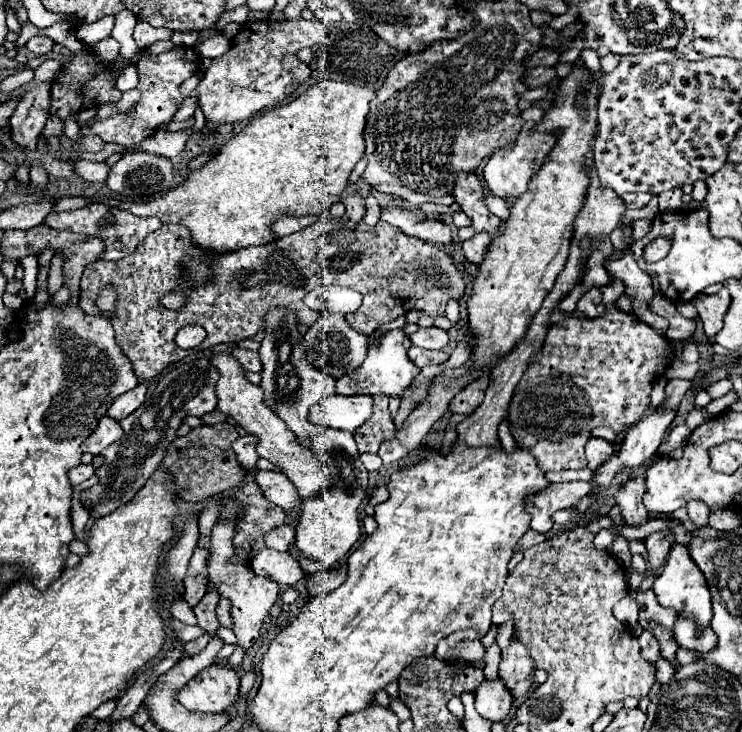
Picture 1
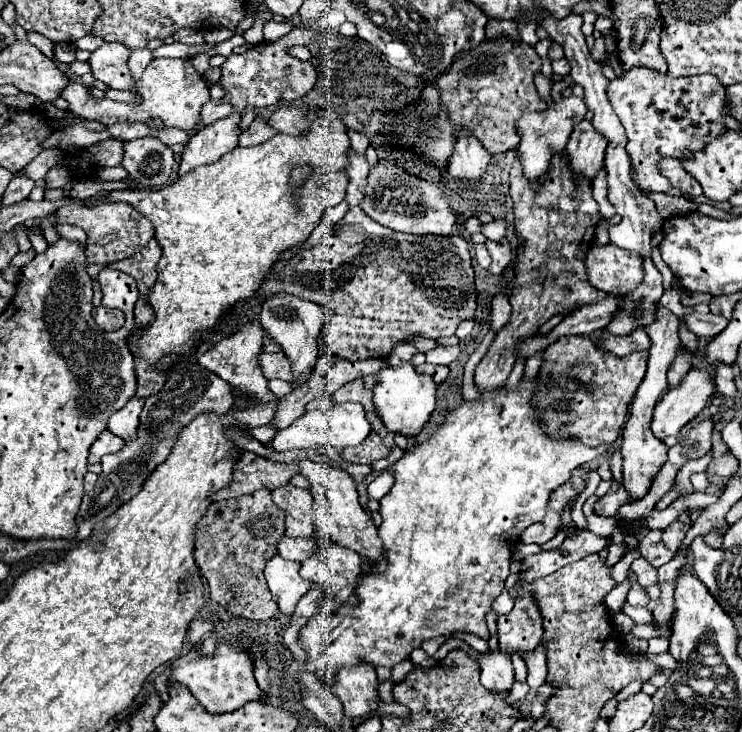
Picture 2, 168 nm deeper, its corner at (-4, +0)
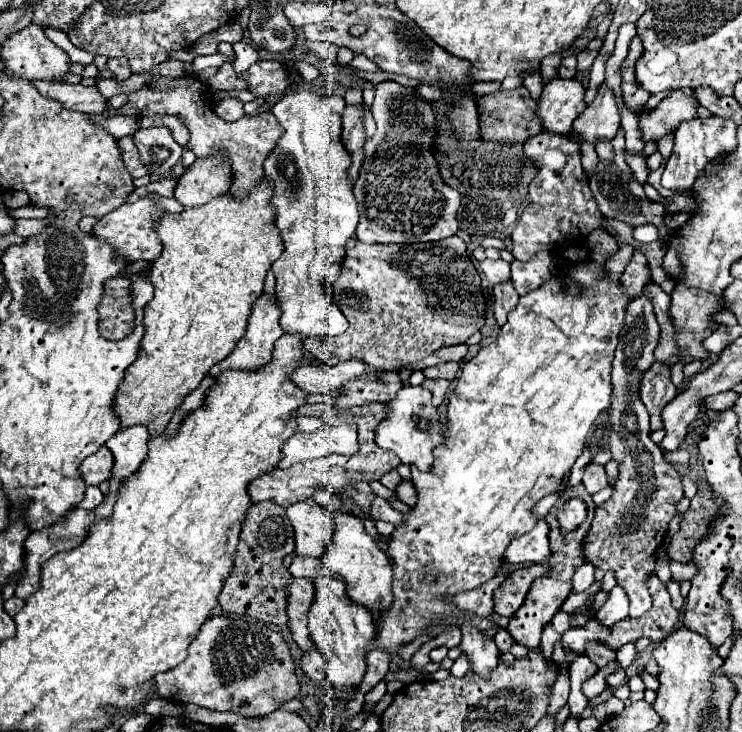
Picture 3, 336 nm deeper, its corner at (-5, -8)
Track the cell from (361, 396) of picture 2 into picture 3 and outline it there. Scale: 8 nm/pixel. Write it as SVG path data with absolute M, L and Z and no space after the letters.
M366 404L366 406L356 406L360 408L354 416L358 422L358 441L360 448L358 454L354 454L352 458L348 456L326 456L326 458L318 458L318 460L310 460L310 462L300 462L290 466L288 470L284 468L274 468L272 472L258 476L250 486L248 486L248 496L252 502L262 502L262 500L272 500L278 506L290 506L294 502L306 500L312 496L312 492L316 488L338 488L342 498L350 498L354 500L362 512L370 512L370 498L362 496L354 490L354 482L356 480L378 480L382 474L394 470L400 464L400 458L394 452L382 450L376 440L374 440L375 428L386 418L386 406L384 404Z

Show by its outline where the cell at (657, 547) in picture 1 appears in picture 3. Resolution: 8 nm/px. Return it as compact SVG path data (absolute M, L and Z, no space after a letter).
M698 478L698 494L690 500L690 508L684 512L680 530L672 536L668 544L668 556L676 562L690 562L692 548L710 532L710 516L722 504L722 500L712 496L708 482Z

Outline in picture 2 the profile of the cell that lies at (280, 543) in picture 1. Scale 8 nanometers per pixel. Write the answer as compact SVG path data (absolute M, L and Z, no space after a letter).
M283 536L279 540L279 554L287 560L297 560L303 562L319 552L319 544L313 538L303 538L303 540L291 540L289 536Z

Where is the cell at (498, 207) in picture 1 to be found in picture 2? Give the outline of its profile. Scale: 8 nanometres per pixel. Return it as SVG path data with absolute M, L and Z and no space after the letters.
M503 220L483 224L483 234L489 240L501 240L505 236L505 232L507 232L507 222L503 222Z

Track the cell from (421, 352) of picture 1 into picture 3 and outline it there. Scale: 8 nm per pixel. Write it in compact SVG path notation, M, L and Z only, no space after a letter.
M424 380L422 386L428 388L428 390L434 394L432 404L434 404L434 406L440 406L442 400L444 400L444 396L446 396L446 390L448 390L450 382L448 382L448 380Z

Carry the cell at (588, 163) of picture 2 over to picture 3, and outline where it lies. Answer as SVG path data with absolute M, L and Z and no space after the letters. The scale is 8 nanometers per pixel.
M606 84L598 86L598 96L592 106L584 110L582 116L572 124L572 140L586 140L590 144L610 142L620 128L620 112L616 108L612 90Z

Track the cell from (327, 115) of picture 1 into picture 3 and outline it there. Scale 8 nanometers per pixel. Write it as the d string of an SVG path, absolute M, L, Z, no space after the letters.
M264 174L244 200L236 200L228 190L224 196L216 196L216 200L210 200L204 206L186 208L180 214L164 214L156 220L156 234L164 248L150 270L154 298L144 306L142 324L146 332L140 340L138 358L126 370L124 382L116 394L120 426L146 424L150 436L156 436L156 432L168 424L176 404L180 404L182 398L200 384L210 366L218 364L228 356L228 352L232 352L246 330L252 304L264 290L266 270L282 254L280 232L276 232L274 224L272 182Z

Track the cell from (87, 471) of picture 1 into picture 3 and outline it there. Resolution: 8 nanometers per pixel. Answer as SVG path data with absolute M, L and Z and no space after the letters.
M88 486L88 488L86 488L86 496L84 496L84 500L82 500L78 506L92 510L92 508L96 508L102 500L104 500L104 496L102 496L100 488L98 488L98 486Z

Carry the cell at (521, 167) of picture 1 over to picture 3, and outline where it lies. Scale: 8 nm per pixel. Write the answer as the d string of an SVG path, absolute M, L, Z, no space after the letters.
M556 76L542 86L542 94L536 104L536 116L542 120L542 128L546 132L566 136L572 128L572 122L586 108L584 86L576 78L566 80Z

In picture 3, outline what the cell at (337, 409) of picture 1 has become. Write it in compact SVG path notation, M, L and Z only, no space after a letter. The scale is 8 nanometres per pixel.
M324 424L312 434L296 432L282 446L284 456L280 460L280 466L288 468L296 462L314 460L314 458L322 458L328 454L354 456L360 448L356 430L358 430L356 424L352 426L350 424L340 424L340 426Z

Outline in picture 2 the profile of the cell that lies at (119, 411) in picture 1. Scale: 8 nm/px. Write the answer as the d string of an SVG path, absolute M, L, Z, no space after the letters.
M131 398L119 412L115 412L109 418L107 430L113 432L115 436L123 438L123 442L131 442L137 438L137 426L139 426L139 414L143 410L145 400Z

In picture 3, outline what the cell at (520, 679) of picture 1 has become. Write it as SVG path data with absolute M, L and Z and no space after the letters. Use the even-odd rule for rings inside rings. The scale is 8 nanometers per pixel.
M580 484L580 486L572 488L572 490L568 490L568 492L558 500L558 504L552 506L552 510L546 514L546 520L548 520L548 524L550 524L550 528L552 528L552 530L550 530L550 550L554 552L554 560L550 562L550 568L552 568L552 570L550 570L548 576L534 580L532 588L528 590L528 596L526 596L524 604L514 612L514 616L510 618L510 622L508 622L508 626L506 626L506 630L510 632L510 636L514 638L516 644L522 644L522 646L526 646L526 648L540 648L540 634L542 634L544 626L554 618L554 614L560 610L560 606L564 604L566 596L570 594L574 570L584 564L584 554L580 552L580 548L584 546L584 536L586 536L586 532L588 532L588 528L590 528L590 522L592 522L592 518L594 518L594 508L596 508L596 504L592 502L592 496L590 496L590 494L584 490L584 486ZM570 498L580 498L580 500L584 500L586 506L588 506L588 516L586 516L586 520L584 520L578 528L574 528L574 530L570 530L570 532L562 532L562 528L560 528L560 524L558 524L558 508L560 508L566 500L570 500Z

